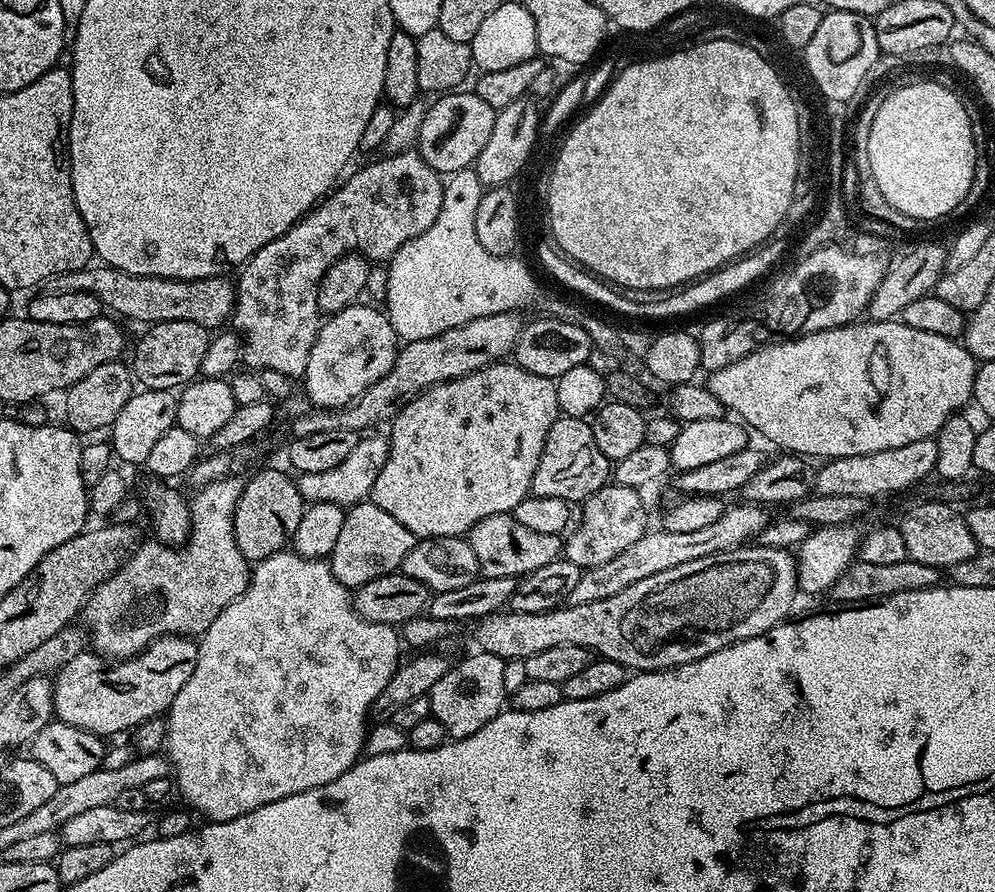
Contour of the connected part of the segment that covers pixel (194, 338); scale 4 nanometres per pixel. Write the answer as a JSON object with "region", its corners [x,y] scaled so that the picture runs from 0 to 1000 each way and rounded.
{"region":[[[163,361],[152,364],[146,372],[149,373],[137,386],[137,400],[131,404],[136,425],[140,429],[142,426],[146,436],[180,437],[201,422],[211,380],[210,369],[195,361]]]}

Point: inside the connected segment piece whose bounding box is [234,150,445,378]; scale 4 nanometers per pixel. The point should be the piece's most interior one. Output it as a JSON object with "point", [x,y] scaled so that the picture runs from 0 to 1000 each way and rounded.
{"point":[383,232]}

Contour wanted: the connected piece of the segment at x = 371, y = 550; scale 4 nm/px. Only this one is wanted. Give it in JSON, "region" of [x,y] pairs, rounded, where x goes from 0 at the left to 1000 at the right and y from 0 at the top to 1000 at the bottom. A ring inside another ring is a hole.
{"region":[[[373,561],[353,566],[347,575],[340,608],[332,624],[336,648],[351,661],[363,659],[376,648],[384,648],[399,640],[408,621],[412,621],[412,617],[418,611],[419,604],[417,599],[408,594],[408,590],[397,584],[388,572],[384,572]]]}

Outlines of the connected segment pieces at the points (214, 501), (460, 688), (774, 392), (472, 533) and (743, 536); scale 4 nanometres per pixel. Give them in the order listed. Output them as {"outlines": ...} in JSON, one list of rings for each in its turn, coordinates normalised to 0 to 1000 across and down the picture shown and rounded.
{"outlines":[[[[240,533],[226,534],[224,538],[198,546],[197,557],[191,561],[193,598],[184,612],[162,610],[156,603],[150,604],[150,610],[142,609],[111,649],[88,667],[82,683],[82,700],[91,725],[99,734],[106,738],[137,735],[161,713],[200,715],[217,689],[249,660],[251,630],[243,617],[239,617],[233,593],[235,572],[246,545],[246,539],[241,537]]],[[[478,729],[475,735],[470,735],[467,740],[455,743],[436,765],[432,777],[434,787],[433,806],[444,809],[444,814],[449,818],[451,826],[455,830],[463,830],[488,814],[499,803],[502,798],[508,797],[509,777],[505,769],[505,751],[507,740],[496,733],[485,729]]],[[[897,357],[847,363],[844,368],[831,368],[825,372],[815,372],[809,377],[769,386],[759,395],[750,397],[750,401],[742,401],[742,406],[734,406],[734,410],[715,418],[711,423],[713,426],[710,426],[710,434],[737,467],[747,472],[757,485],[765,484],[774,497],[781,498],[789,508],[799,509],[805,513],[817,513],[816,511],[846,513],[858,509],[878,509],[882,504],[898,504],[898,500],[911,500],[915,496],[938,492],[948,474],[958,466],[958,463],[964,463],[969,457],[967,456],[969,452],[977,448],[982,411],[981,400],[976,399],[968,385],[955,381],[952,377],[919,370],[906,363],[904,358]]],[[[512,575],[492,576],[492,581],[484,581],[468,598],[472,617],[476,617],[476,626],[480,626],[482,646],[492,648],[509,648],[518,646],[526,648],[537,639],[545,639],[553,630],[564,627],[565,605],[557,599],[544,599],[525,590]]],[[[743,563],[737,570],[729,568],[724,581],[706,594],[692,598],[673,598],[666,594],[652,594],[647,598],[637,612],[625,617],[613,630],[605,630],[605,635],[586,638],[577,656],[577,663],[571,667],[570,676],[588,677],[589,675],[605,675],[609,670],[617,670],[617,666],[625,666],[629,657],[637,657],[637,652],[645,652],[645,648],[653,648],[653,643],[665,643],[665,639],[673,639],[677,635],[685,635],[685,630],[697,630],[697,626],[710,626],[723,619],[733,619],[753,609],[755,603],[763,602],[765,594],[774,586],[773,571],[763,565]]]]}

